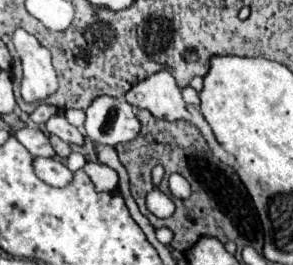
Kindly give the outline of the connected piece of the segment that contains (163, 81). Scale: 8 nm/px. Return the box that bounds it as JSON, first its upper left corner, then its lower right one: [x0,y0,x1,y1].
[125,70,235,166]

